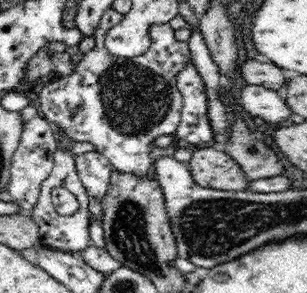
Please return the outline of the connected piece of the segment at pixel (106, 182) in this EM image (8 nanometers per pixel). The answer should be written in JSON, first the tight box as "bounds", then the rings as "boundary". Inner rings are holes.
{"bounds":[76,151,113,199],"boundary":[[[97,151],[76,156],[76,169],[87,194],[102,199],[110,189],[113,165]]]}

